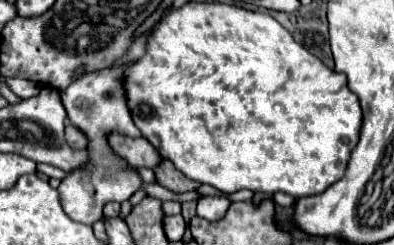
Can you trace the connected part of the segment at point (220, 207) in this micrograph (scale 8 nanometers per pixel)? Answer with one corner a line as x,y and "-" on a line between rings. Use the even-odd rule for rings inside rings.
202,196
198,200
198,216
204,220
220,220
224,212
228,210
230,202
226,198
212,198
212,196

